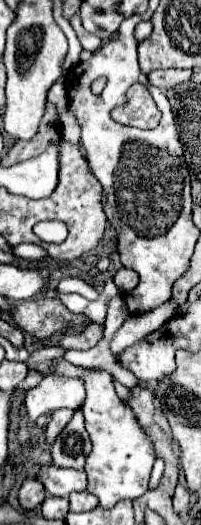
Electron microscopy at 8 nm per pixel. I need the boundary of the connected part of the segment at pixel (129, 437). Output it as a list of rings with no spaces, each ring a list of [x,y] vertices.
[[[59,362],[53,368],[55,376],[81,376],[85,380],[87,398],[83,402],[83,416],[85,416],[85,428],[91,436],[93,450],[87,456],[85,474],[89,480],[87,490],[99,498],[99,504],[103,508],[113,508],[121,500],[135,500],[137,496],[143,496],[149,490],[149,476],[155,462],[155,452],[151,440],[147,440],[145,432],[139,428],[131,408],[115,394],[113,378],[109,372],[97,370],[97,372],[85,372],[79,366],[73,366],[69,362]]]

